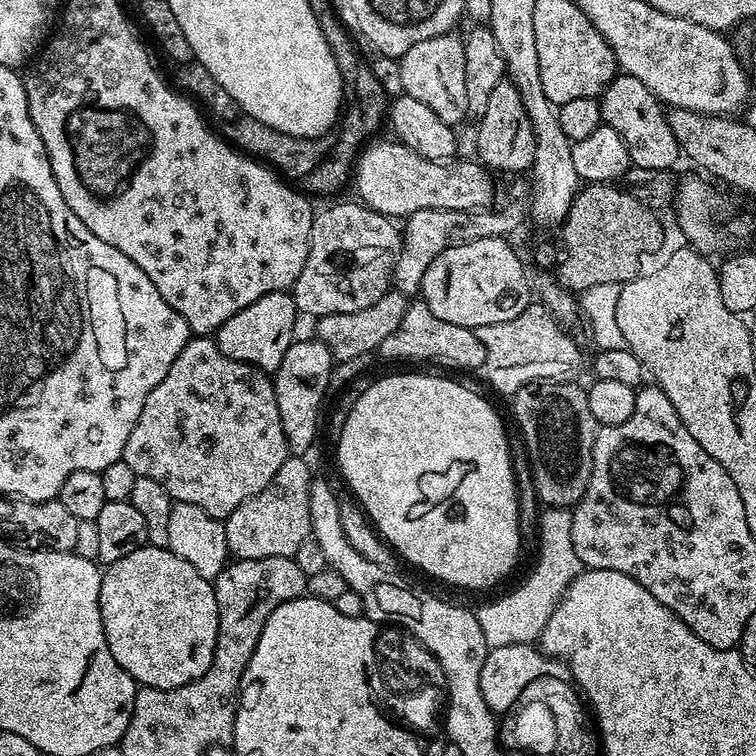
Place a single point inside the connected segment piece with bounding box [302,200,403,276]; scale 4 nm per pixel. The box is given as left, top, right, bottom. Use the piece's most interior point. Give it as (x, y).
(346, 227)

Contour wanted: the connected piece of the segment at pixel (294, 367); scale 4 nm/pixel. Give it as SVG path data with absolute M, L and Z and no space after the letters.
M311 338L293 342L290 350L286 350L286 358L282 358L282 366L275 370L278 414L282 418L288 451L293 456L308 454L316 440L316 431L320 428L320 407L323 406L324 396L328 392L333 367L334 361L327 345L320 339Z

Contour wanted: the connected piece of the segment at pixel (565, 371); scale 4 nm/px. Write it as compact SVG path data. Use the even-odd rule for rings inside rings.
M539 302L528 305L518 318L510 322L498 322L494 326L478 326L474 329L478 342L484 347L482 375L496 388L515 390L521 384L535 380L562 380L580 364L580 348L572 336L559 324L551 307L544 308Z

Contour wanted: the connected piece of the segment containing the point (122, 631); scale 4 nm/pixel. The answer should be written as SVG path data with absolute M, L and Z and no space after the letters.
M145 544L103 569L100 578L100 614L114 662L146 688L177 688L202 678L214 658L218 638L218 602L213 581L202 578L190 562L182 562L168 547Z

